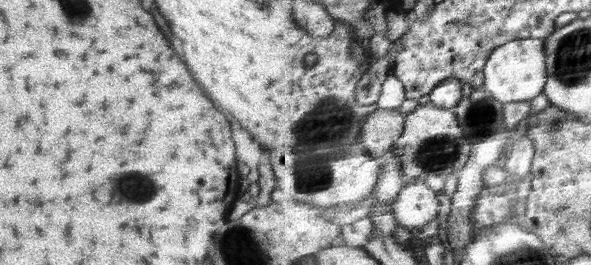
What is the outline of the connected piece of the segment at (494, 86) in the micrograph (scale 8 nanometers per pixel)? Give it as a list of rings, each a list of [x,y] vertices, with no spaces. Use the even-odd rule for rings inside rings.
[[[518,39],[498,47],[487,62],[484,88],[503,103],[524,102],[545,94],[549,81],[549,55],[546,54],[547,39]]]

